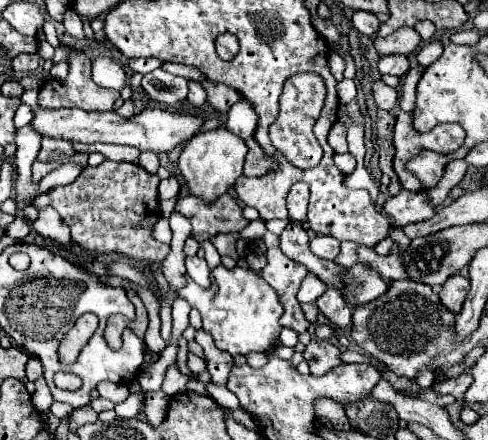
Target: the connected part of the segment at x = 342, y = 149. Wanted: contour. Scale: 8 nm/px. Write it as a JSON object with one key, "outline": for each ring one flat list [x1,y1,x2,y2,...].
{"outline":[[336,121,328,133,328,145,334,149,334,153,348,153,346,147,346,127,342,121]]}

